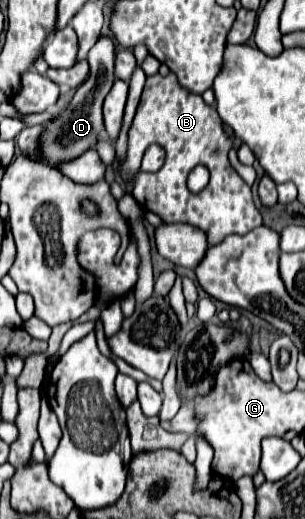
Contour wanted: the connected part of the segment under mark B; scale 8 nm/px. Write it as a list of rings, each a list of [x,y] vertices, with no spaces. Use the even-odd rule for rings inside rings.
[[[150,75],[146,77],[146,85],[138,103],[136,117],[128,131],[128,157],[122,165],[122,171],[134,175],[134,199],[146,211],[152,211],[164,219],[164,223],[188,223],[200,227],[208,235],[210,245],[218,245],[224,237],[236,233],[246,235],[258,225],[262,225],[260,211],[252,201],[250,185],[242,181],[236,169],[230,165],[228,151],[234,141],[222,131],[222,121],[216,109],[208,107],[204,99],[196,93],[186,91],[178,85],[176,75],[168,77]],[[152,145],[160,145],[166,151],[166,161],[160,171],[146,173],[140,171],[140,163],[144,151]],[[204,165],[210,171],[210,181],[206,191],[190,193],[186,187],[188,173],[196,167]]]

